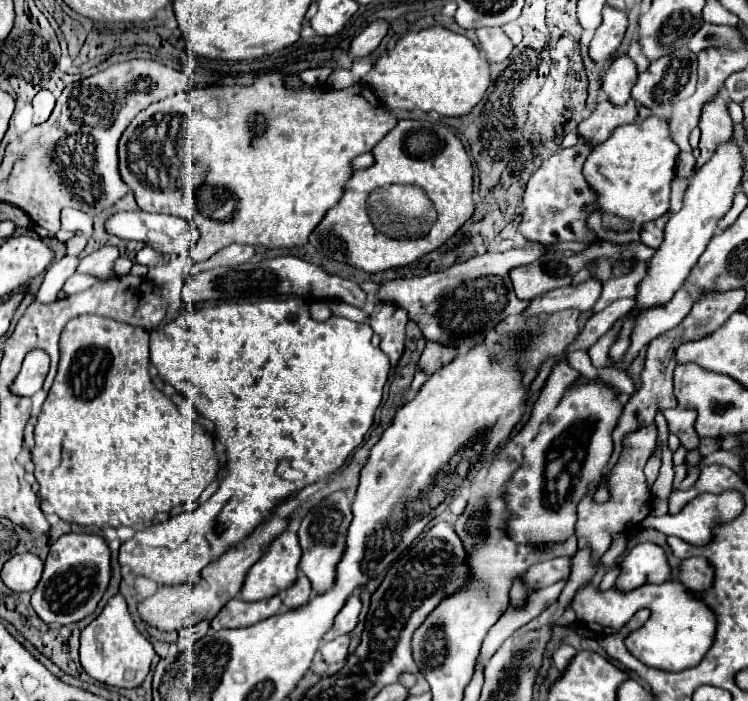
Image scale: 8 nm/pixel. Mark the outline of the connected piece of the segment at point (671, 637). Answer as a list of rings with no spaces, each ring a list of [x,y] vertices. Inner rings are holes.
[[[669,579],[657,585],[647,583],[629,592],[617,589],[601,591],[591,583],[585,583],[577,589],[575,599],[571,599],[571,609],[575,611],[579,625],[585,625],[601,635],[613,633],[617,627],[623,627],[641,607],[650,609],[650,617],[625,639],[627,649],[639,661],[663,671],[683,671],[695,667],[703,659],[713,643],[715,615],[707,605],[693,599],[693,595],[677,581]]]

